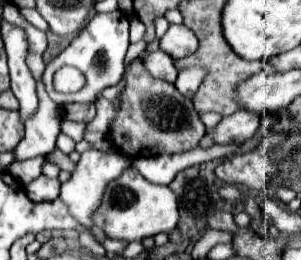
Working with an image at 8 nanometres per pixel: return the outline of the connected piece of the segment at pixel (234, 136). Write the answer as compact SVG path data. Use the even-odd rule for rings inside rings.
M239 109L231 117L223 117L223 121L211 131L215 143L243 143L253 139L261 129L261 115L255 111Z

